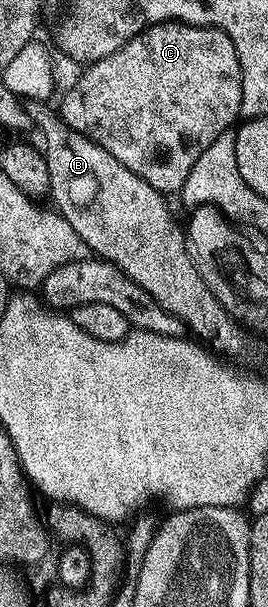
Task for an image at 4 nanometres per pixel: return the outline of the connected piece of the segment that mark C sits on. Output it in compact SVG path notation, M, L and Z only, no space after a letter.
M161 21L158 25L149 25L134 39L127 41L121 49L108 57L103 57L100 61L91 62L85 69L88 70L73 83L72 90L64 97L64 102L58 105L60 118L74 131L85 133L90 140L98 142L102 148L110 151L110 155L114 155L114 159L118 159L118 163L134 171L134 175L146 179L150 187L165 195L179 194L183 190L186 175L190 175L190 167L198 163L198 155L202 155L202 151L206 151L206 147L210 147L210 143L214 143L218 135L228 133L237 124L236 117L241 116L242 75L238 63L238 51L234 51L230 35L226 35L221 29L213 29L207 25L185 25L183 21Z

